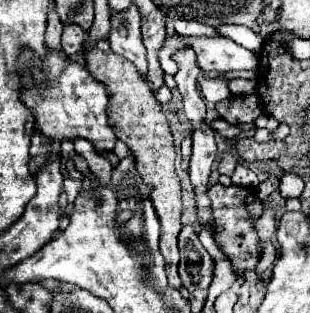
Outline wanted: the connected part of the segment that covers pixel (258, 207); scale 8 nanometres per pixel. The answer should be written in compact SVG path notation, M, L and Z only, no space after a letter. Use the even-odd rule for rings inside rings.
M212 185L208 189L208 199L210 199L210 209L212 209L212 217L214 217L214 239L218 243L218 247L222 249L222 253L226 253L226 257L230 259L236 277L244 279L244 271L256 267L256 263L260 261L260 239L256 233L256 221L264 211L264 203L256 197L256 191L252 187L240 187L240 185ZM236 251L246 251L250 253L250 257L246 255L244 259L234 257Z

